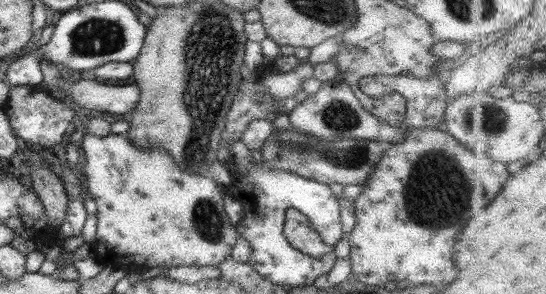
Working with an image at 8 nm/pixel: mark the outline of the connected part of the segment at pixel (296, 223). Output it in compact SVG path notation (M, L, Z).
M289 208L284 213L283 235L297 251L311 258L333 253L335 246L321 241L316 231L311 229L307 218L296 209Z

